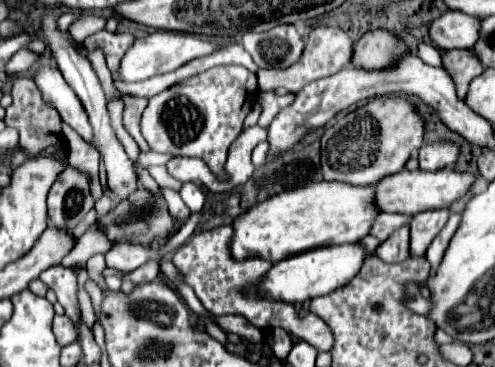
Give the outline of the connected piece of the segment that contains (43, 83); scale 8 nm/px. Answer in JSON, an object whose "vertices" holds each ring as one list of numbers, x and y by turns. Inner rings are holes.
{"vertices":[[41,64,33,74,33,80,47,104,51,104,65,124,69,124,83,140,91,140,91,126,87,122,87,114,83,104,77,100,77,94,63,80,61,72,55,66]]}

